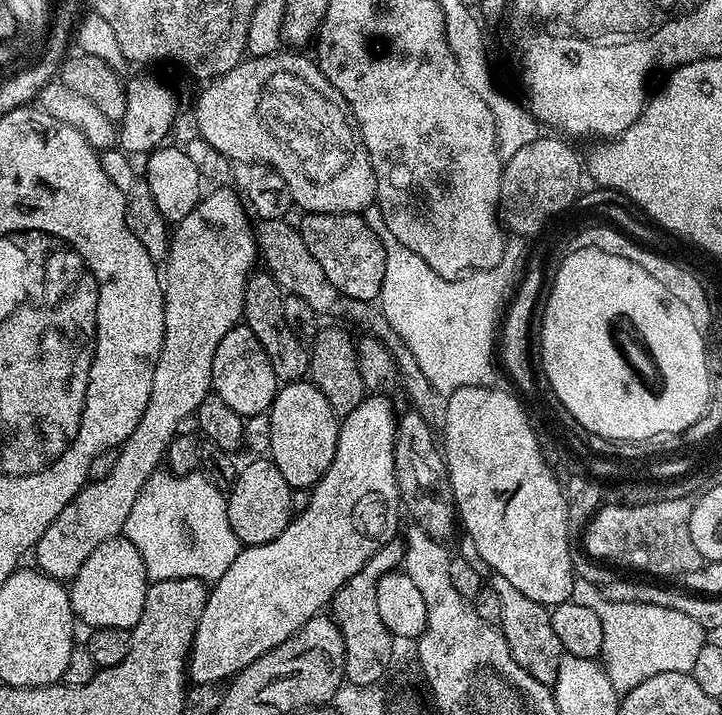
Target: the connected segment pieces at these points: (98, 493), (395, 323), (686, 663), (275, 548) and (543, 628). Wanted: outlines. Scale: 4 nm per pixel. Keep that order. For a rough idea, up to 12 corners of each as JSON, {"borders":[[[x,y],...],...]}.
{"borders":[[[216,186],[171,229],[150,402],[114,470],[46,526],[71,582],[121,535],[241,323],[253,221]],[[362,215],[386,250],[381,312],[427,387],[491,385],[524,244],[447,280]],[[573,579],[602,626],[599,659],[623,694],[691,673],[706,629],[682,610],[610,602]],[[365,395],[274,542],[209,587],[219,685],[331,605],[402,517],[398,412]],[[506,578],[497,591],[498,627],[511,656],[555,685],[564,655],[549,609]]]}

